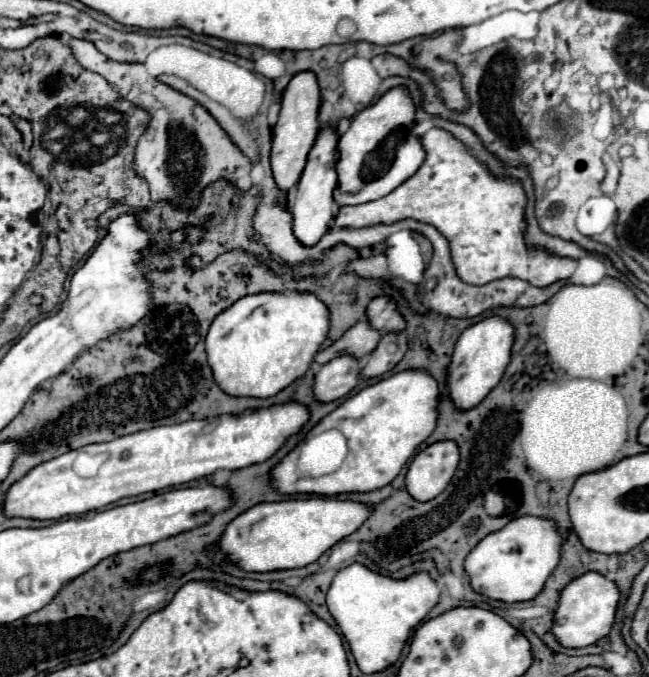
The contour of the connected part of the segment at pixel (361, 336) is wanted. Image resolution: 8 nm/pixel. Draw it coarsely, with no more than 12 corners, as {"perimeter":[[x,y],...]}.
{"perimeter":[[366,319],[330,347],[318,351],[322,365],[342,353],[362,359],[376,349],[382,333]]}

